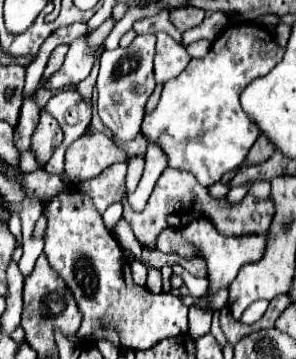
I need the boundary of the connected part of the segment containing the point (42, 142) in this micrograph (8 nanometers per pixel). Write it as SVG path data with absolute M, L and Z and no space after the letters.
M48 113L40 115L40 123L36 125L36 131L32 135L32 145L30 151L36 155L36 161L40 165L46 165L54 153L54 149L62 143L64 133L60 131L60 125L56 123L54 117Z

